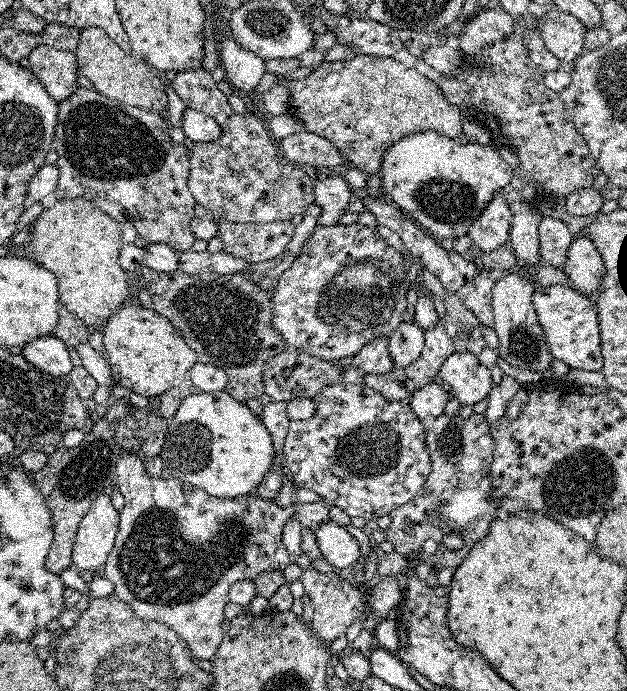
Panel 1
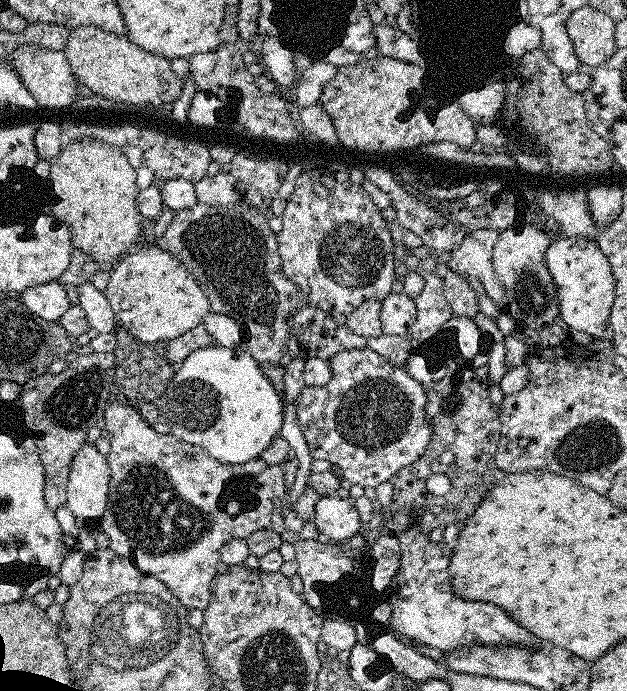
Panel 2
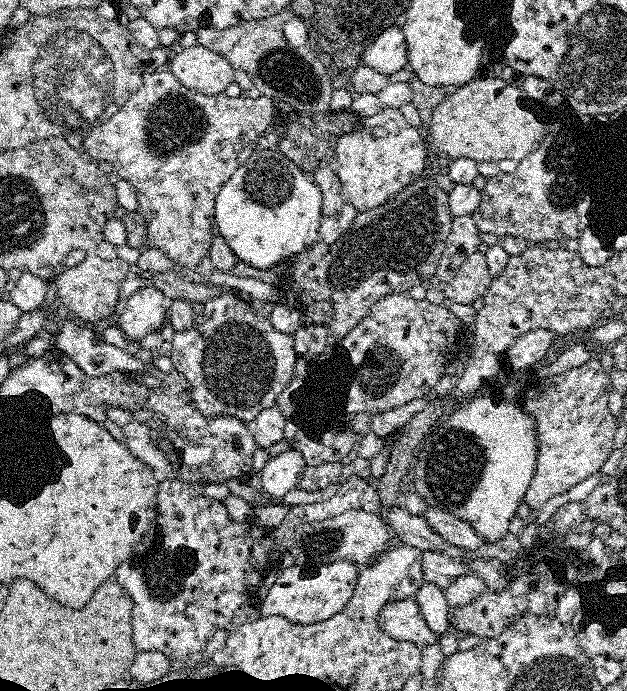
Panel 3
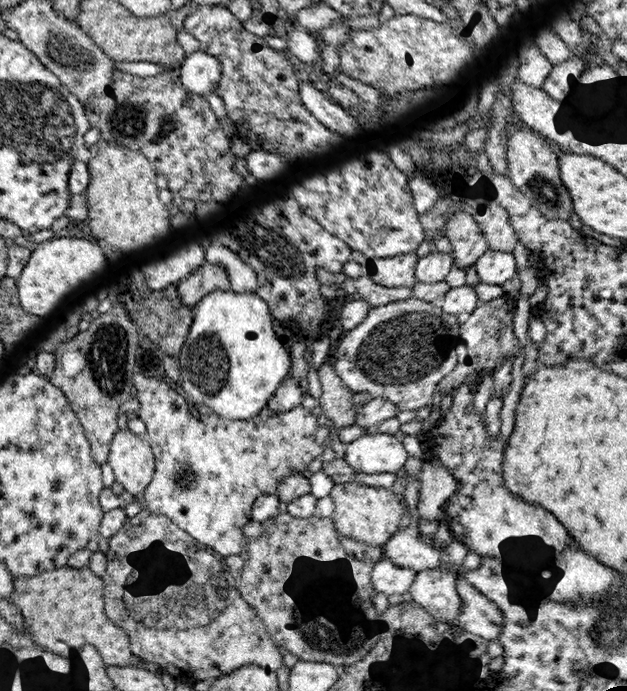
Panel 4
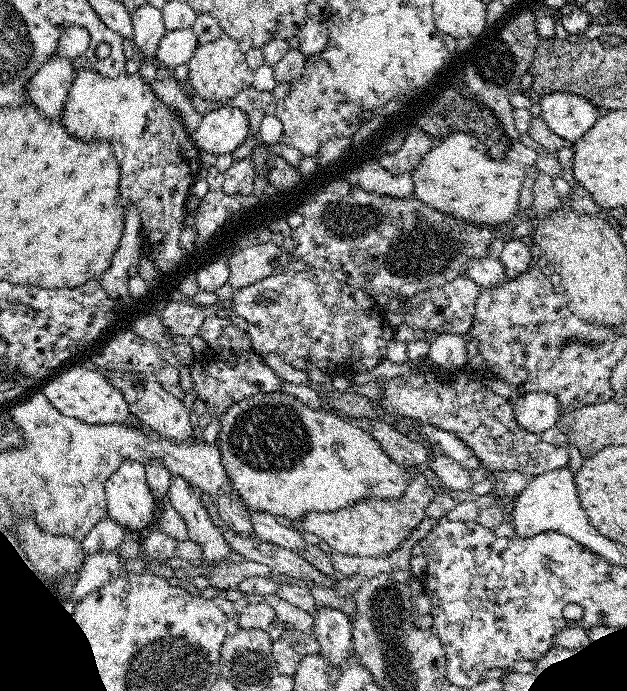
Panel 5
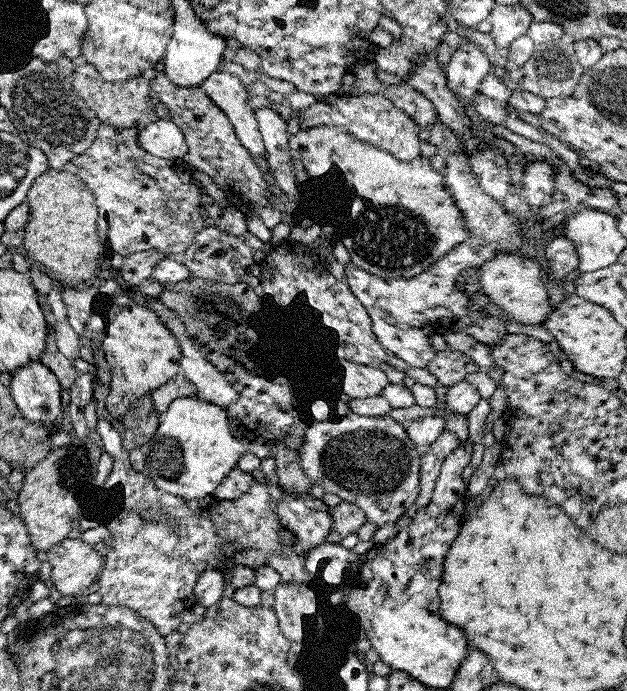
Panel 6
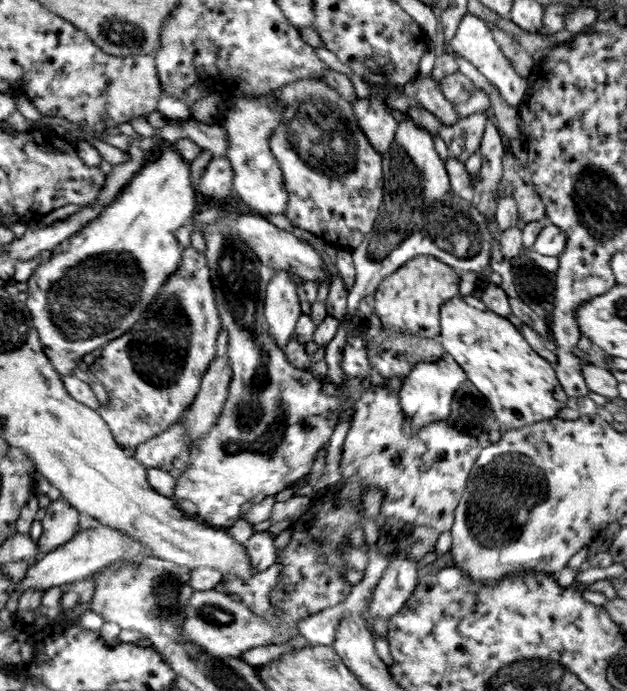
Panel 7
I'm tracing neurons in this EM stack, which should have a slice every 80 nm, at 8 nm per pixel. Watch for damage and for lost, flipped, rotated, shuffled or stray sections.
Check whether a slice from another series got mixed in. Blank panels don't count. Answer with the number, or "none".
7

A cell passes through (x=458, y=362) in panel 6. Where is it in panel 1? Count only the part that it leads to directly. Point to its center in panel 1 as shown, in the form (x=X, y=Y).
(x=435, y=347)

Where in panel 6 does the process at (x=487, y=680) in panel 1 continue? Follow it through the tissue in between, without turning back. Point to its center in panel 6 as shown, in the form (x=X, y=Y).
(x=393, y=600)

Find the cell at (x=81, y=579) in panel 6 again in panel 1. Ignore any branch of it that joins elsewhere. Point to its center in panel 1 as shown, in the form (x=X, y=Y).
(x=97, y=530)

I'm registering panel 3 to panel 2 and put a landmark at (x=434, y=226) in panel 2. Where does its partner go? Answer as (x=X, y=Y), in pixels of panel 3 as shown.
(x=392, y=454)

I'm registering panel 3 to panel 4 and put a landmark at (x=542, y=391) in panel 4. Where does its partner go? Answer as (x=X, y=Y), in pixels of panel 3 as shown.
(x=143, y=478)

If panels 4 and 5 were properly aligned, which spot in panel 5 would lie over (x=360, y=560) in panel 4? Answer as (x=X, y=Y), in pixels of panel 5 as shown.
(x=206, y=21)

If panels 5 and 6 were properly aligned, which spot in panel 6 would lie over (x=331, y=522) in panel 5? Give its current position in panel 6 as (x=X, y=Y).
(x=394, y=147)

